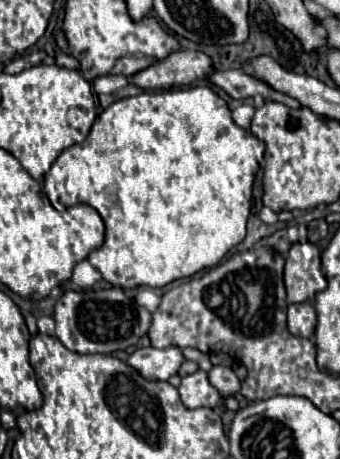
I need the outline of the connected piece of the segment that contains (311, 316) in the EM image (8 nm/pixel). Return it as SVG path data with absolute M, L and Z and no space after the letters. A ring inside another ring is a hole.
M297 303L289 305L287 309L287 327L289 333L295 337L307 337L311 339L315 333L315 309L311 303Z

